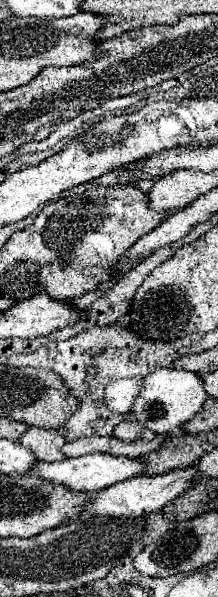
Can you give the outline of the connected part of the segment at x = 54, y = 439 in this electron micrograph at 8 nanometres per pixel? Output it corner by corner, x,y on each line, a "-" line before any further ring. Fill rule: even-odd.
28,427
28,431
20,437
20,445
30,449
38,461
60,461
60,447
64,445
64,437
54,429
38,429

